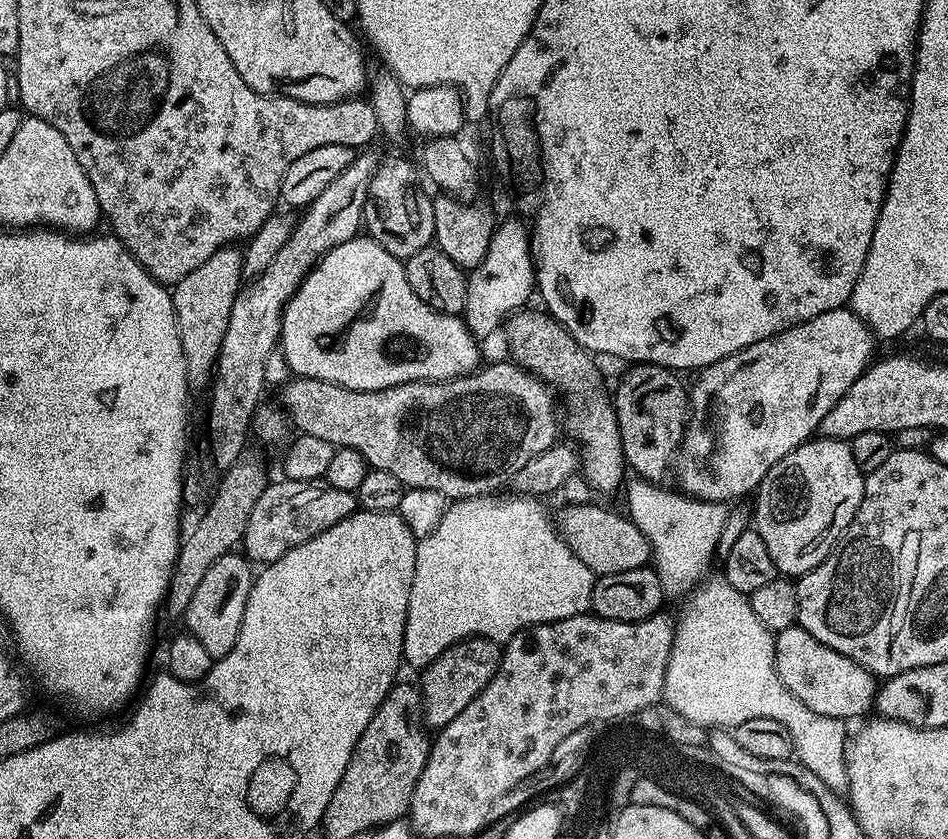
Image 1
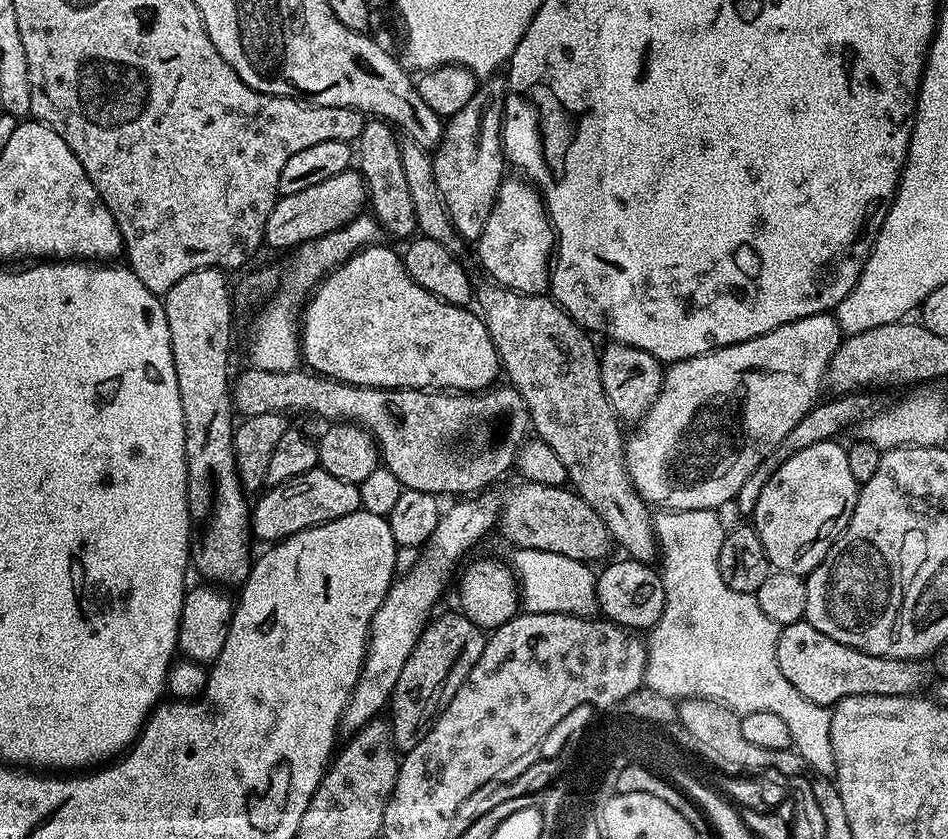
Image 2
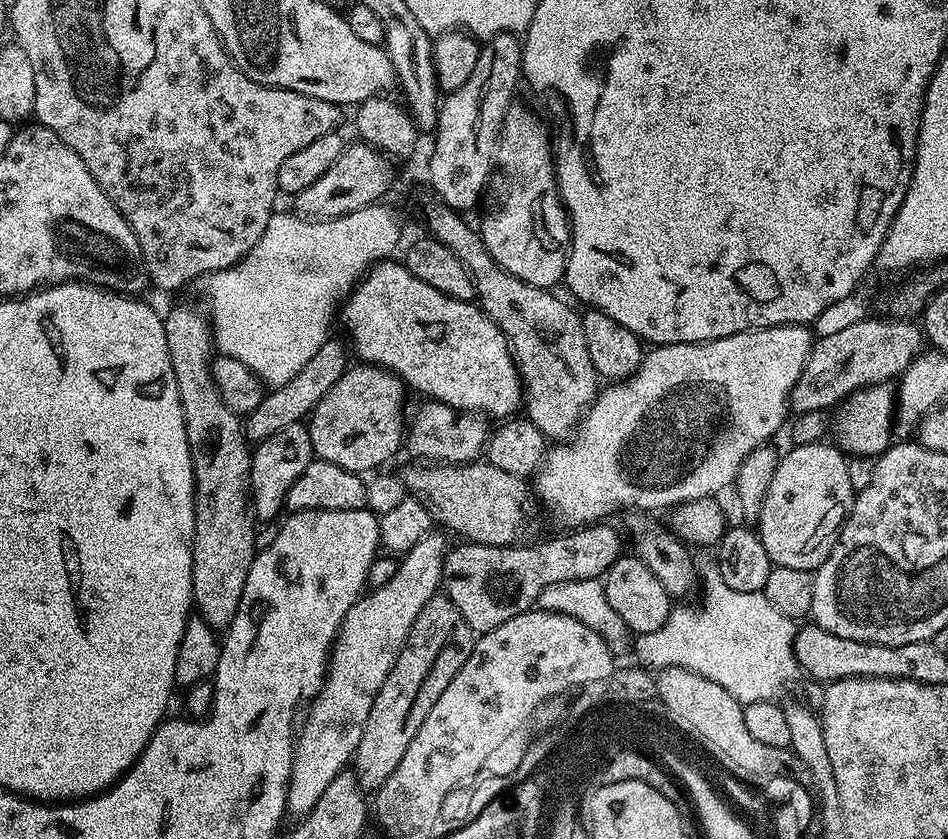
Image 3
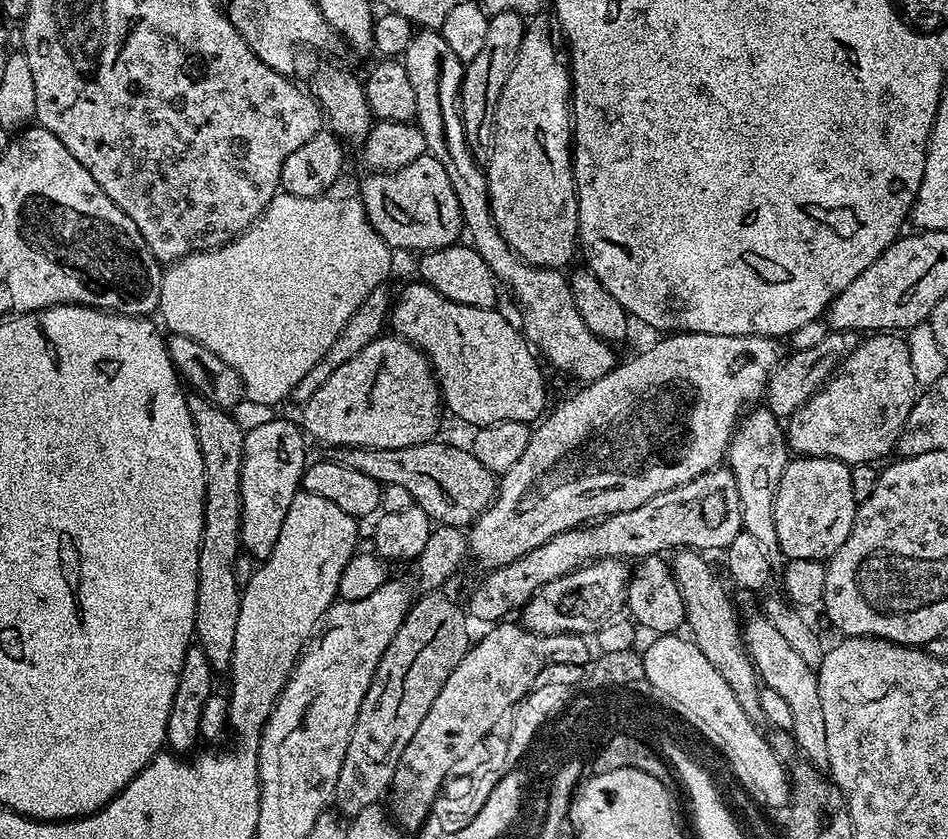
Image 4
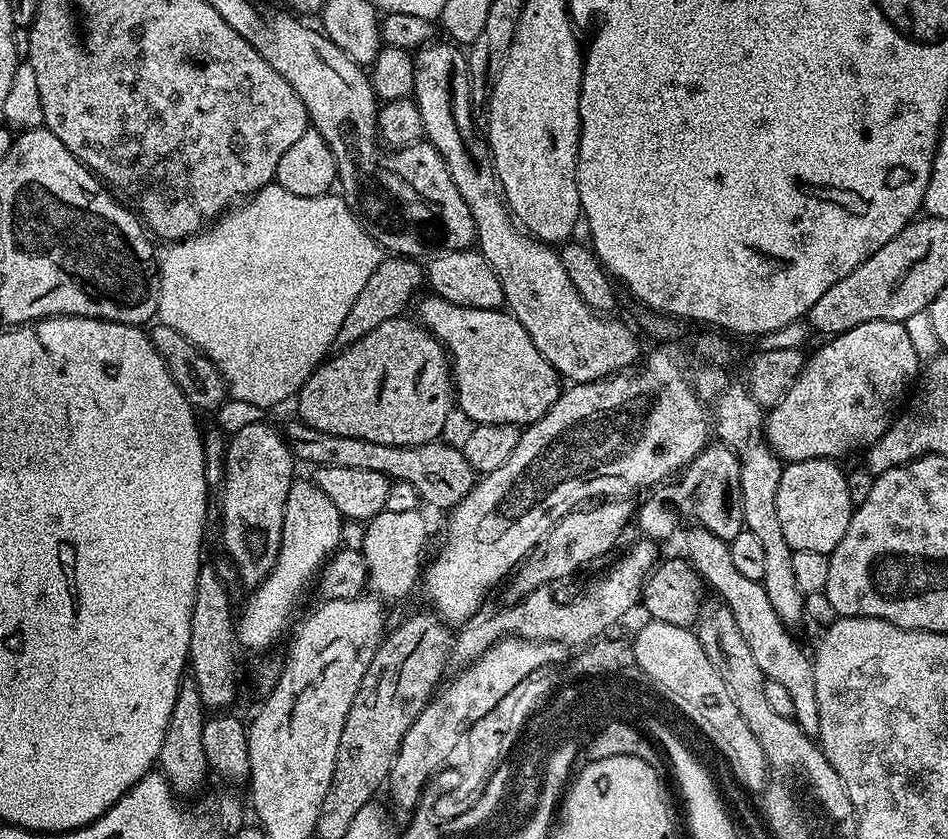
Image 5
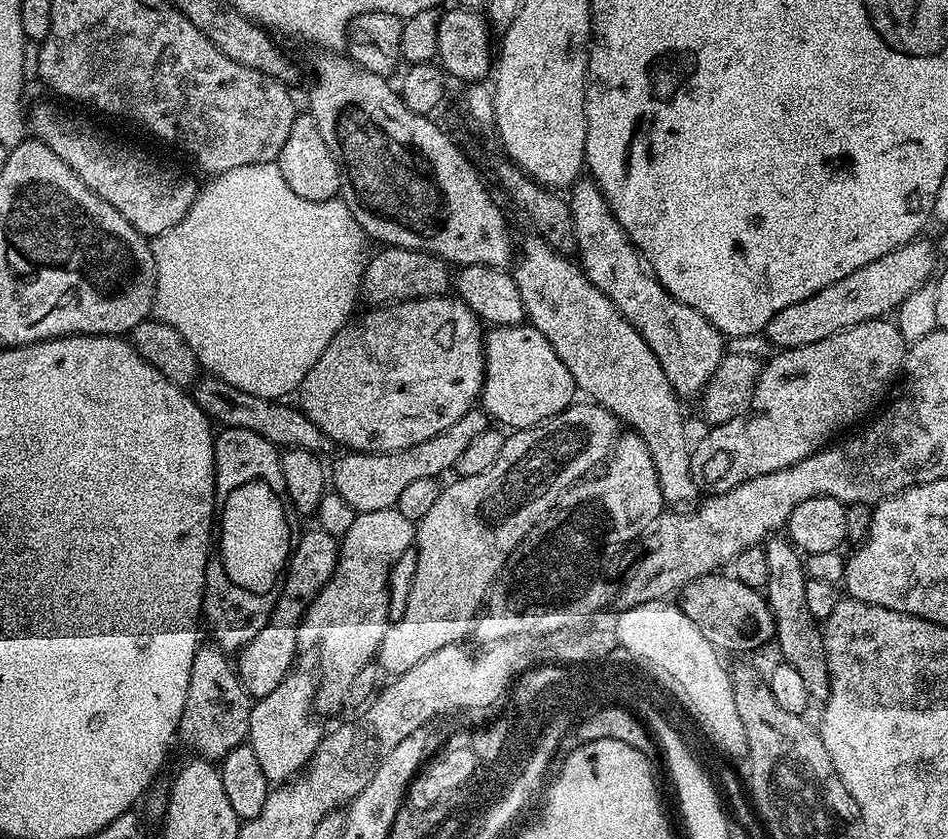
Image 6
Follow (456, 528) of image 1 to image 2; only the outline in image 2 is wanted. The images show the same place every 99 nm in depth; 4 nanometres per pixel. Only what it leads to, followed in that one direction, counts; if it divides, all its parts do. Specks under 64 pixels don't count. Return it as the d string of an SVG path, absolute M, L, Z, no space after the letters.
M516 548L513 553L510 563L518 577L523 611L561 612L589 618L597 615L597 573L591 572L588 569L591 567L585 561L530 548Z

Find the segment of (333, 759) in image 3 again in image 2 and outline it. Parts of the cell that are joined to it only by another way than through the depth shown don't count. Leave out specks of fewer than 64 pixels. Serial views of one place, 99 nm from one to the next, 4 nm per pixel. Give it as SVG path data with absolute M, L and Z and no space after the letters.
M485 490L471 498L457 499L460 501L449 508L447 505L440 513L438 526L434 526L434 534L423 545L424 557L405 576L404 573L400 574L393 580L388 596L382 606L378 606L372 619L372 626L368 630L368 652L364 655L364 669L360 672L344 711L342 724L345 729L348 728L349 733L364 728L371 720L377 719L378 714L383 713L380 712L383 708L385 711L389 707L398 674L402 674L406 658L410 658L420 635L428 627L433 615L432 607L459 562L460 555L474 547L497 525L502 511L502 500L494 493L495 491Z

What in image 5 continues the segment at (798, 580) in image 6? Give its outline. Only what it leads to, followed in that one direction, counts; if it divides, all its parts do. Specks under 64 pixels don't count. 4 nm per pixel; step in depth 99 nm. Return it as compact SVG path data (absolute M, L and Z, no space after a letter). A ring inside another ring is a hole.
M767 451L743 455L740 466L740 507L744 510L744 527L762 542L766 553L766 574L762 581L763 595L774 608L781 622L793 626L804 616L806 594L798 586L792 561L792 547L782 534L782 522L778 522L776 509L777 486L780 484L783 467L781 461ZM765 452L765 453L764 453Z

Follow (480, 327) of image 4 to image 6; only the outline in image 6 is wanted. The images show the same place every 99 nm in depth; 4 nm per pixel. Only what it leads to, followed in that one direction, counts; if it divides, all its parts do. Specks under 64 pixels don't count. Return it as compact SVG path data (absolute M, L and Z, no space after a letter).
M530 323L501 324L489 327L487 332L482 348L484 376L478 400L481 405L484 403L483 411L493 421L501 420L496 422L508 430L533 428L573 402L578 389L570 370Z

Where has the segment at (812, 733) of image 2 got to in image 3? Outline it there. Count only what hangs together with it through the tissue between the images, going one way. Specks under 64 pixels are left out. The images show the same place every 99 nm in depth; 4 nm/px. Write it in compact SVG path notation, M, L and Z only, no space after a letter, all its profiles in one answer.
M709 566L702 572L702 592L704 597L695 608L692 602L684 602L673 607L666 622L658 630L637 635L634 640L634 653L641 665L648 670L665 668L685 668L696 672L702 678L710 678L710 682L718 682L722 690L730 693L740 705L763 700L776 700L780 687L797 671L798 665L792 655L792 642L798 631L797 625L788 620L764 597L763 592L743 592L730 590L726 582L722 582L719 571Z

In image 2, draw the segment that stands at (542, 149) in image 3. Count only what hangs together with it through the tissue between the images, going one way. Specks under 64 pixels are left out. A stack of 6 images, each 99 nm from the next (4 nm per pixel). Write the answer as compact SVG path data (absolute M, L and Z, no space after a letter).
M505 178L500 184L486 230L475 245L480 264L488 271L489 281L523 292L526 296L547 293L550 288L550 265L558 241L552 231L552 221L545 201L529 181L523 178Z

